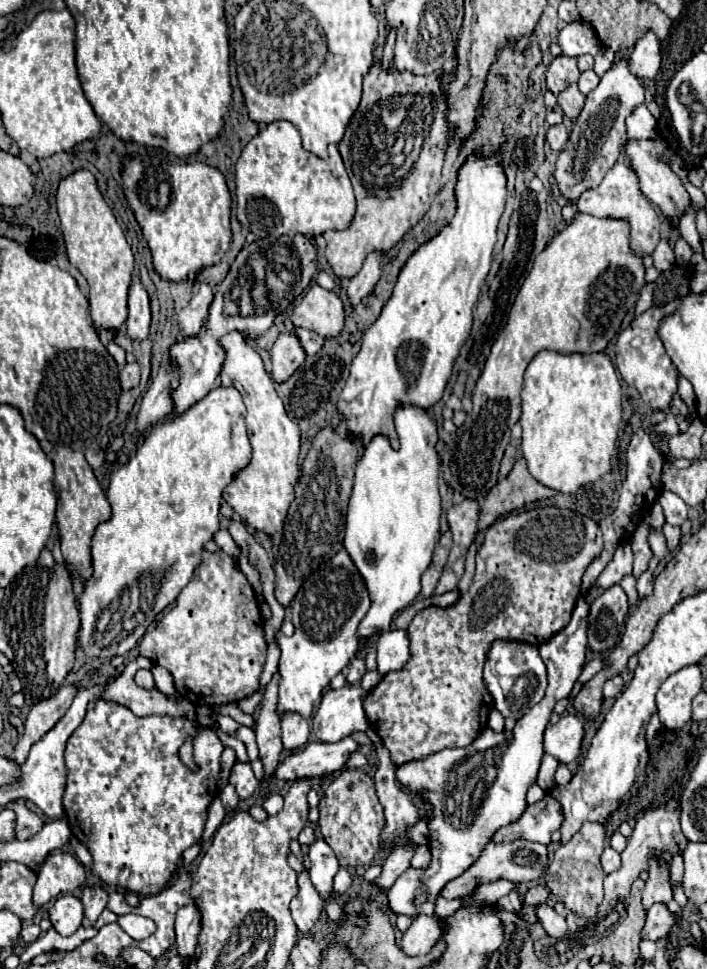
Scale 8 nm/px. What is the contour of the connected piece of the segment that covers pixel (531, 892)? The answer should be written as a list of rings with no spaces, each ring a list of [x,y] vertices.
[[[536,885],[536,887],[528,889],[528,893],[526,893],[526,897],[524,897],[524,903],[526,903],[526,905],[532,905],[532,907],[538,907],[538,905],[546,903],[548,895],[550,895],[550,893],[548,893],[548,889],[546,889],[546,887]]]

